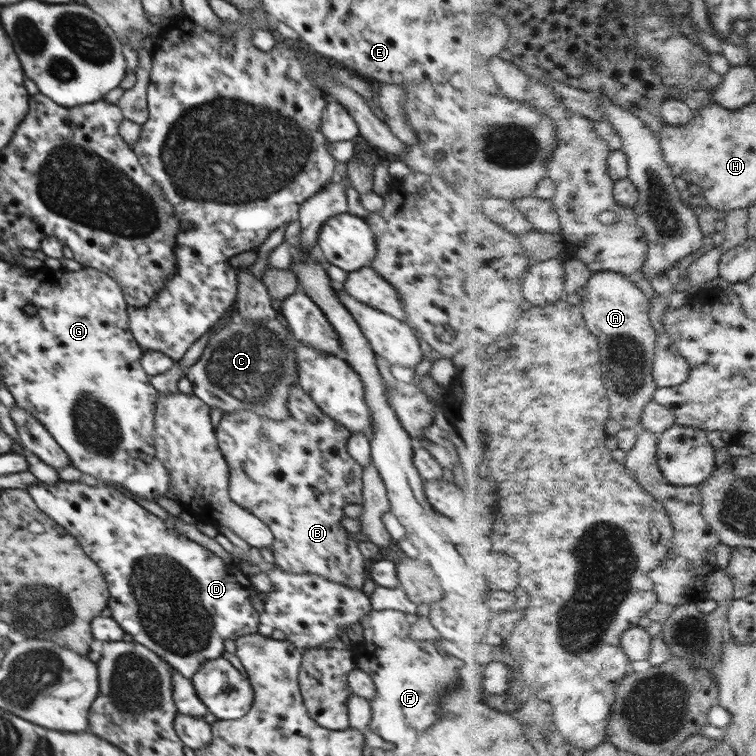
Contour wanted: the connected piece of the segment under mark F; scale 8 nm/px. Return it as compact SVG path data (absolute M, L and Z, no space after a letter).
M374 610L365 614L359 620L363 626L363 641L355 647L355 664L357 669L366 671L372 677L376 685L376 694L369 701L371 706L371 721L369 728L374 731L386 743L394 742L398 744L400 740L404 740L404 736L410 730L426 730L429 729L442 714L438 708L438 700L440 700L440 692L442 688L450 689L455 687L454 682L460 682L458 676L464 664L466 654L461 657L452 657L447 654L434 641L414 640L409 637L411 631L411 623L413 617L399 610Z

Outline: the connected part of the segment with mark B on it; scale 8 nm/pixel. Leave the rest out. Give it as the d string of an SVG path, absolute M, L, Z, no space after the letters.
M299 384L290 387L287 409L289 415L282 421L264 420L261 415L246 409L222 415L215 435L229 466L230 498L270 528L274 538L270 547L275 559L273 564L278 569L290 574L317 574L332 582L362 589L367 578L365 557L358 549L359 542L340 523L345 518L345 506L364 502L363 466L347 453L347 442L352 434L323 413Z

